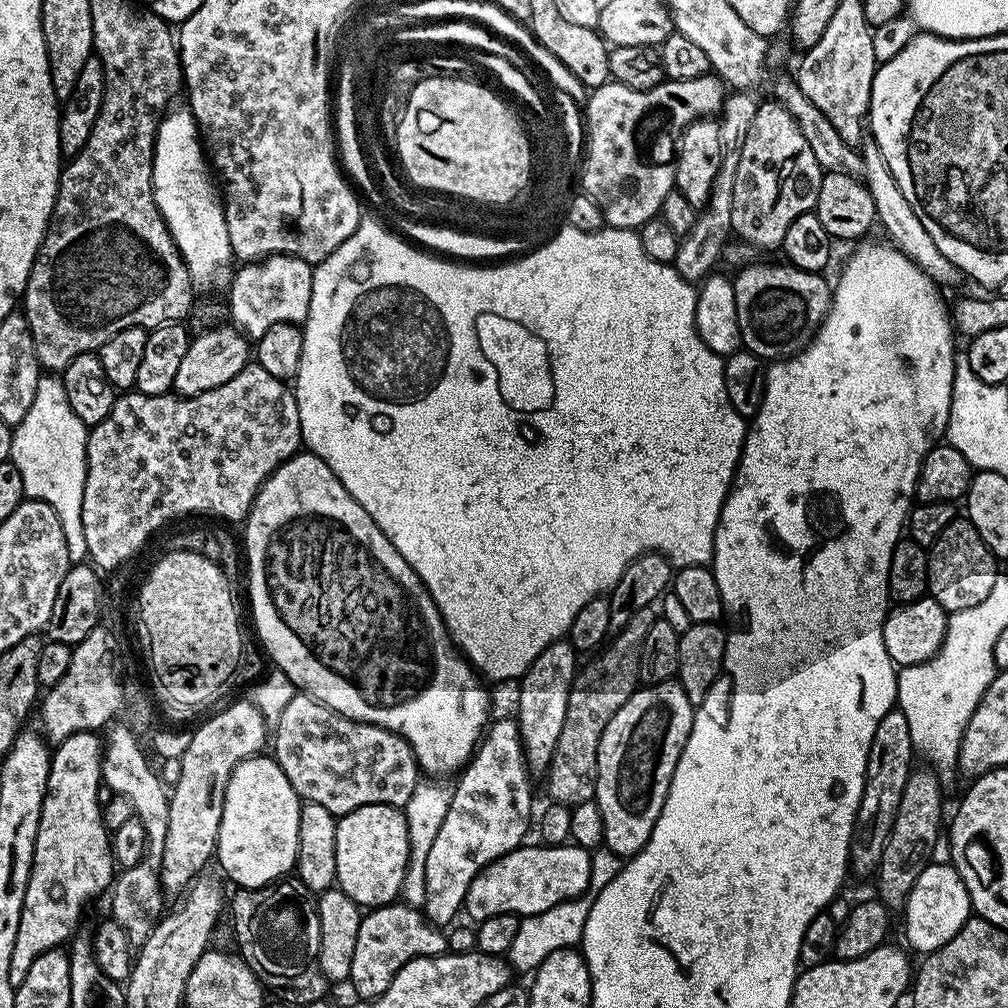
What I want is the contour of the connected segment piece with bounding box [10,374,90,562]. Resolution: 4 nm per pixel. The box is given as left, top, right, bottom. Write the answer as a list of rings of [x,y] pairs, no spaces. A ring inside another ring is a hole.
[[[56,374],[41,375],[34,403],[26,418],[12,428],[12,455],[18,474],[22,474],[25,497],[44,500],[58,514],[66,534],[69,561],[87,557],[86,534],[82,534],[82,494],[88,473],[86,446],[90,428],[80,420],[67,401],[66,387]]]

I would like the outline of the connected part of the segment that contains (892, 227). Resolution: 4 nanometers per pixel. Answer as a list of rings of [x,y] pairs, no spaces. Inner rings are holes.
[[[868,138],[863,141],[862,155],[864,158],[862,174],[865,179],[868,178],[866,186],[870,190],[870,198],[874,198],[879,227],[884,227],[885,234],[889,236],[885,237],[900,252],[912,259],[928,276],[941,278],[940,276],[957,275],[957,268],[944,257],[942,250],[938,250],[938,246],[934,246],[934,238],[930,238],[930,234],[926,234],[926,226],[922,226],[918,214],[914,214],[914,210],[910,210],[910,202],[906,202],[902,190],[898,190],[898,184],[894,182],[890,168],[886,166],[886,158],[882,158],[882,150],[878,150],[875,140]]]

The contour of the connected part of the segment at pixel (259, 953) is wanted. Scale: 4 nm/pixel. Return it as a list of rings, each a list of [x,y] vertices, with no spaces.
[[[281,878],[274,881],[272,884],[267,884],[261,888],[242,888],[233,891],[233,896],[230,896],[230,906],[232,902],[232,928],[236,931],[236,940],[240,943],[238,947],[238,954],[244,961],[250,966],[250,970],[254,970],[254,974],[259,980],[263,980],[265,989],[277,992],[282,999],[288,1004],[295,1004],[295,1006],[301,1006],[304,1003],[318,1002],[325,999],[328,996],[328,988],[330,988],[330,982],[322,974],[322,970],[316,964],[318,958],[318,942],[320,941],[320,931],[318,930],[318,914],[316,913],[316,905],[310,899],[310,893],[308,887],[305,884],[301,884],[299,879],[296,878]]]

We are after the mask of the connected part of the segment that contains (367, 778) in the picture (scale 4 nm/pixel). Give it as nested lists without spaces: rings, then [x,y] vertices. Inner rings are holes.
[[[297,694],[290,698],[282,718],[278,718],[274,725],[274,744],[275,740],[274,759],[282,774],[286,774],[290,786],[294,786],[296,795],[301,801],[318,802],[318,806],[326,806],[326,810],[330,810],[337,818],[371,804],[390,804],[394,808],[403,809],[410,802],[422,776],[416,755],[399,734],[377,724],[346,718],[307,694]]]

